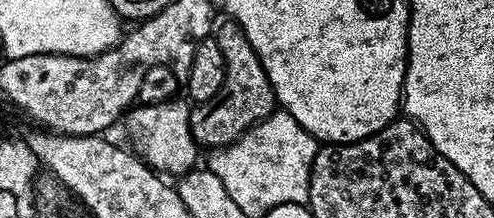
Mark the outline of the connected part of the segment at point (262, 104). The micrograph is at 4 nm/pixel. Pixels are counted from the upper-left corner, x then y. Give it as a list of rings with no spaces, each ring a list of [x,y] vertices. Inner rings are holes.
[[[226,21],[219,26],[216,38],[220,45],[220,53],[224,53],[224,85],[216,97],[197,104],[190,113],[190,131],[195,143],[206,149],[226,147],[235,143],[249,127],[255,127],[262,119],[267,119],[276,110],[274,90],[270,84],[264,65],[260,65],[258,52],[252,49],[250,35],[243,24]]]

